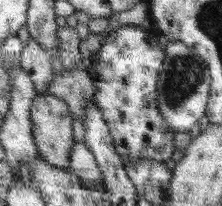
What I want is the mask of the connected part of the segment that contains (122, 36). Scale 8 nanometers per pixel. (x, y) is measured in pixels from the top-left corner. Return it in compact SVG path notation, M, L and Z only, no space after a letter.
M120 27L100 47L98 57L88 63L88 75L94 83L96 109L102 113L114 147L122 159L152 159L164 163L172 153L172 131L168 131L162 115L156 109L156 71L162 63L164 51L146 43L148 33L130 27Z

